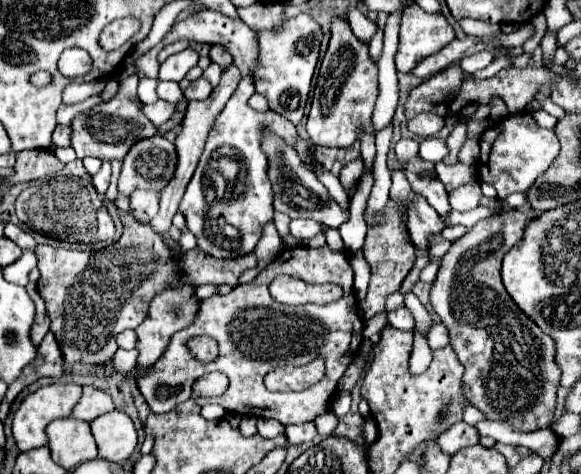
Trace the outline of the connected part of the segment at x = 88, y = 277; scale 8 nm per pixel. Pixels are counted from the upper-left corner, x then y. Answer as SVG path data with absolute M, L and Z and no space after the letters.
M120 212L120 216L124 220L124 234L120 236L120 240L116 244L110 244L102 250L82 252L82 250L54 248L48 244L40 244L36 248L38 270L40 270L38 294L42 290L42 300L46 302L46 314L50 318L50 332L56 336L56 342L62 350L64 374L70 374L70 368L76 362L92 364L92 366L108 364L118 348L114 334L120 334L126 328L136 328L146 318L150 300L156 294L160 294L162 290L194 286L194 284L220 284L220 282L238 286L238 276L244 270L256 266L254 252L244 254L240 258L220 260L220 258L214 258L214 256L202 252L198 246L192 250L182 250L178 242L174 246L170 246L170 242L166 242L166 238L156 234L148 224L140 224L138 220L134 220L132 214Z

